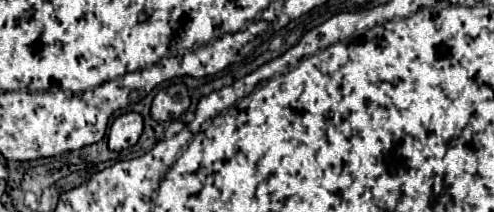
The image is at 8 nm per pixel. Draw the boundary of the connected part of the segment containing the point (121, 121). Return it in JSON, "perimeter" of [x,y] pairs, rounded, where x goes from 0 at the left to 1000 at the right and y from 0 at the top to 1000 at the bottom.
{"perimeter":[[[257,528],[257,538],[237,547],[229,566],[229,585],[221,604],[221,642],[217,642],[221,708],[241,717],[249,698],[273,689],[285,623],[289,623],[289,557],[277,528]]]}

